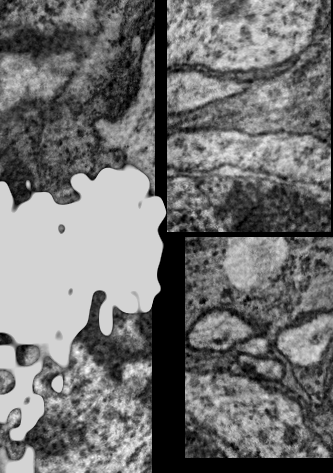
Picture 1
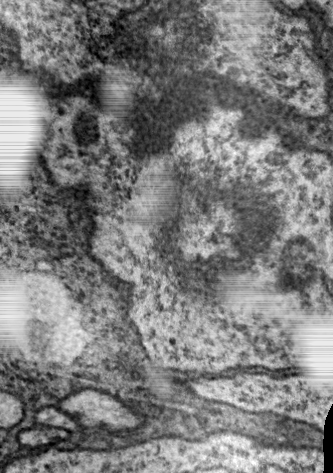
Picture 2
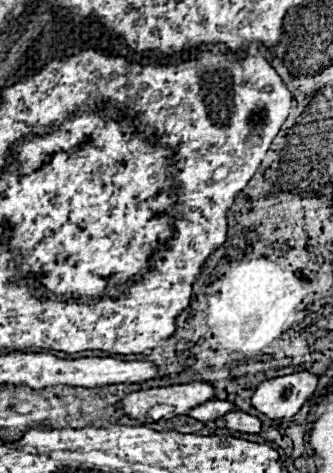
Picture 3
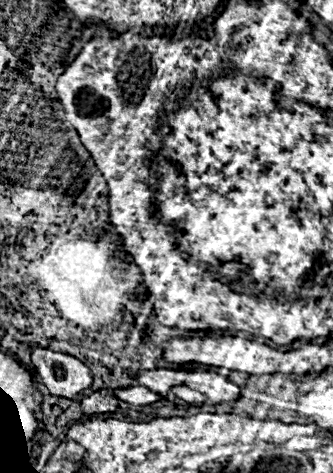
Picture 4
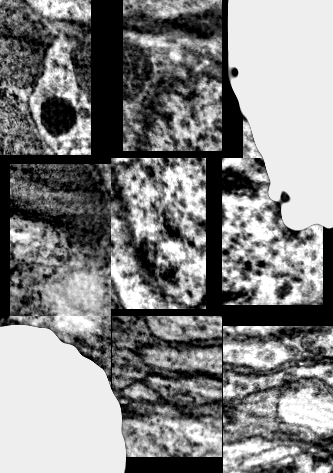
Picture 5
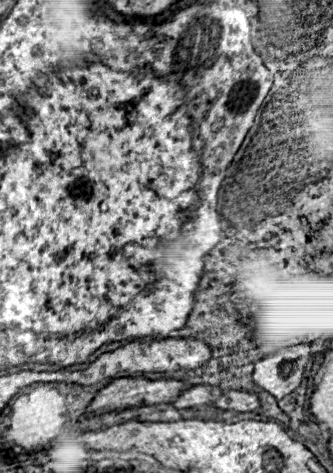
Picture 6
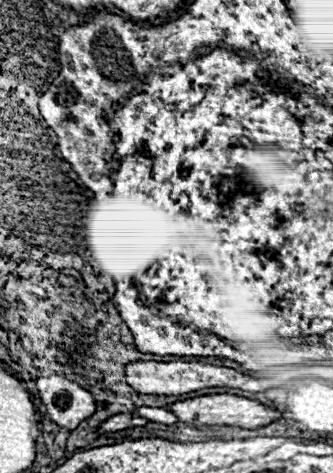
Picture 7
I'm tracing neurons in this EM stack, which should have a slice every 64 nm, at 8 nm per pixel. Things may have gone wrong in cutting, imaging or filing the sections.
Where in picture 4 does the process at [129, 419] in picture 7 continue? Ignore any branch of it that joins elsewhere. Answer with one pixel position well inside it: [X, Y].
[105, 402]

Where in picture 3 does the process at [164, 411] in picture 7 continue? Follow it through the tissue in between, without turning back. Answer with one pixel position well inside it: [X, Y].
[214, 409]

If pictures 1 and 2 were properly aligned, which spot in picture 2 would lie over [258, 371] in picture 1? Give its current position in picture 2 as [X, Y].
[43, 441]

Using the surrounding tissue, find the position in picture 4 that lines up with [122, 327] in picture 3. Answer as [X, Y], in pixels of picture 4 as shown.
[220, 302]

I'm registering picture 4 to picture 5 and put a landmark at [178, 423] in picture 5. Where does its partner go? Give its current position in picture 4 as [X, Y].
[194, 425]

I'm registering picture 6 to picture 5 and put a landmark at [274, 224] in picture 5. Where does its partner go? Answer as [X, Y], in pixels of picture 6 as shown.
[51, 236]

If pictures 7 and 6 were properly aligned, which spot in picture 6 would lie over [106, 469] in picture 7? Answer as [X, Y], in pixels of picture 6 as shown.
[248, 445]

